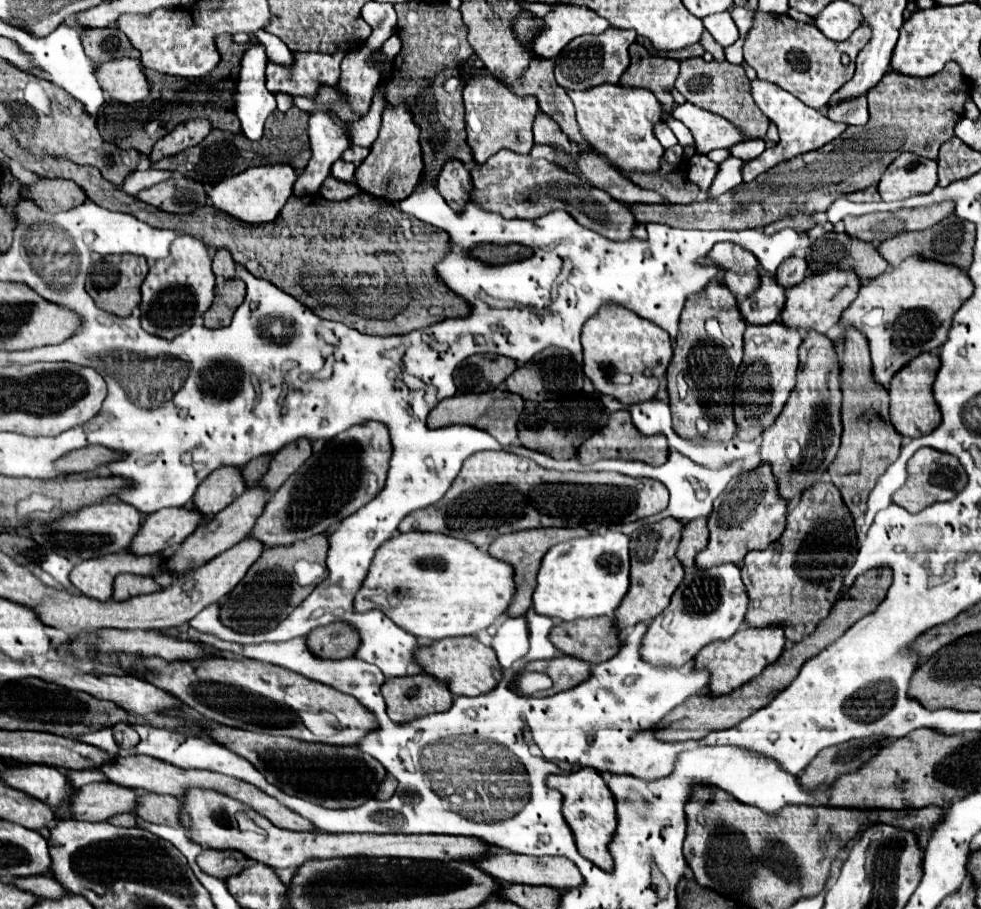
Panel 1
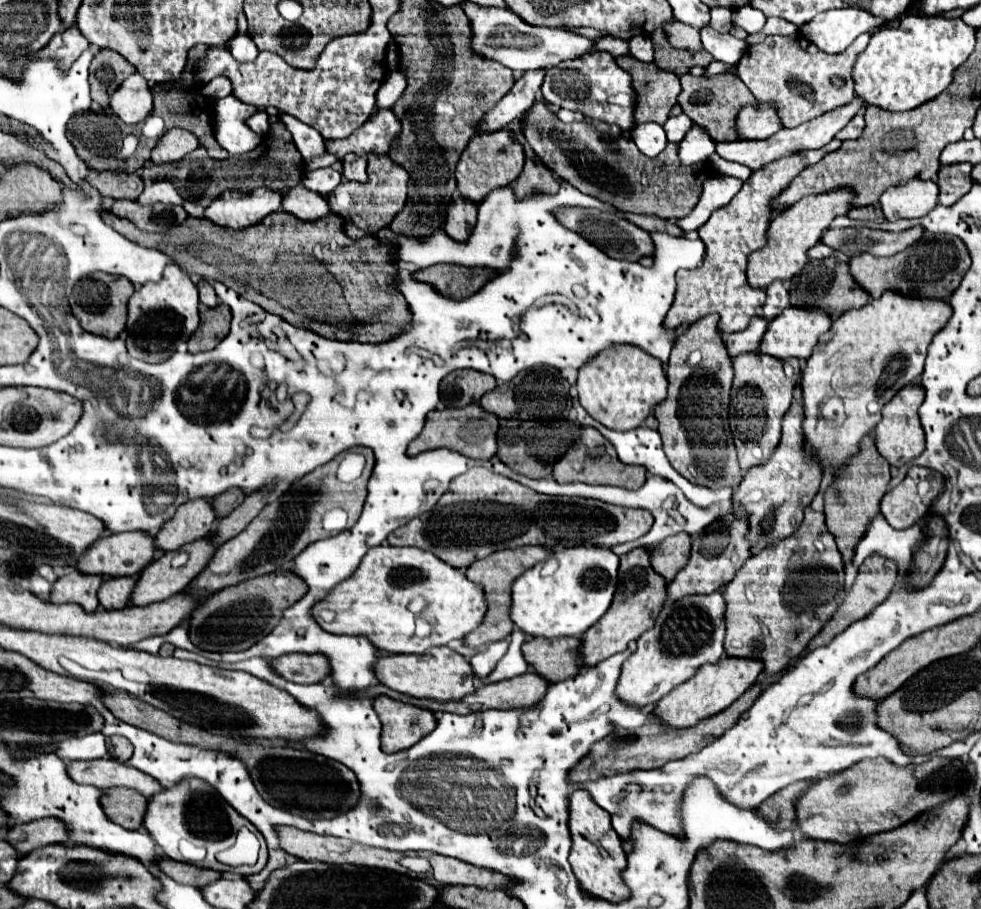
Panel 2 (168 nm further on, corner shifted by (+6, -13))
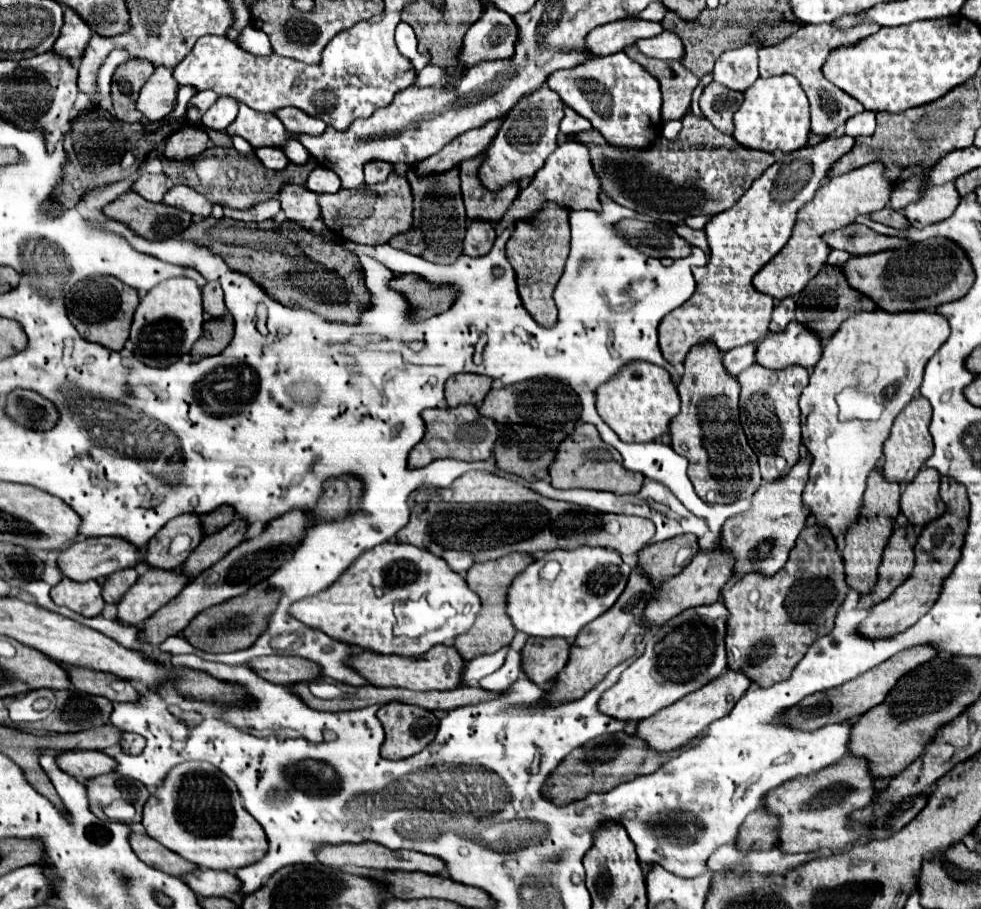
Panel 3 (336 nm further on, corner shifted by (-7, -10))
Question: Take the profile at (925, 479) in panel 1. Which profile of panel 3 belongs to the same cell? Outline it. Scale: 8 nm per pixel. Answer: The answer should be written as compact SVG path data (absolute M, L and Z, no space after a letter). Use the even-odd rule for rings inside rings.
M922 467L912 483L906 485L900 497L900 509L912 525L924 527L926 523L944 515L946 505L938 495L940 475L936 469Z

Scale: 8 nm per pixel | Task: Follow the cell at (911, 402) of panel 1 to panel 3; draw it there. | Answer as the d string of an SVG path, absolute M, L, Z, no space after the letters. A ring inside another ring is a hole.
M924 397L912 399L908 407L896 417L896 423L892 425L892 435L884 443L884 465L882 465L882 475L886 481L896 481L896 483L910 483L920 467L928 461L932 455L932 437L928 431L932 407L928 407L928 401Z

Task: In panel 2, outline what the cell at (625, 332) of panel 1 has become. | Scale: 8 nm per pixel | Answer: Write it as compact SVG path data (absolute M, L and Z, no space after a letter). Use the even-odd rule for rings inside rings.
M621 344L601 350L595 358L587 360L577 378L577 392L581 406L601 424L613 430L631 430L641 426L651 408L665 398L667 378L659 358L643 352L637 346Z

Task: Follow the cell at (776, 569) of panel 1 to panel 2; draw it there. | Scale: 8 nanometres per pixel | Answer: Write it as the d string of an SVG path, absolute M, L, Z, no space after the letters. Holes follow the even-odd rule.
M813 508L805 510L805 518L797 532L781 538L777 544L763 548L759 554L751 556L735 574L735 578L725 586L725 602L727 602L727 636L725 636L725 652L727 656L741 658L759 658L765 664L767 674L777 674L785 666L791 664L809 644L815 634L825 626L825 622L833 616L837 606L845 598L845 564L841 552L837 550L835 536L825 526L825 514L815 512Z

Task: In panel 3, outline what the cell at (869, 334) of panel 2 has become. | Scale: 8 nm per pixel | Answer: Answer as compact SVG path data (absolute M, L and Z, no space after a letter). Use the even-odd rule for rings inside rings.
M866 311L852 315L840 325L840 331L828 339L822 349L822 357L816 363L808 387L804 387L800 397L800 423L802 423L802 445L812 457L810 479L802 491L802 503L810 509L810 515L816 517L816 525L830 531L834 539L844 535L850 525L858 521L862 495L866 491L868 473L878 465L882 457L882 445L890 435L892 421L896 415L918 395L920 379L928 359L940 349L948 339L948 321L936 313L888 313L888 311ZM874 401L884 409L876 419L858 419L856 403Z

